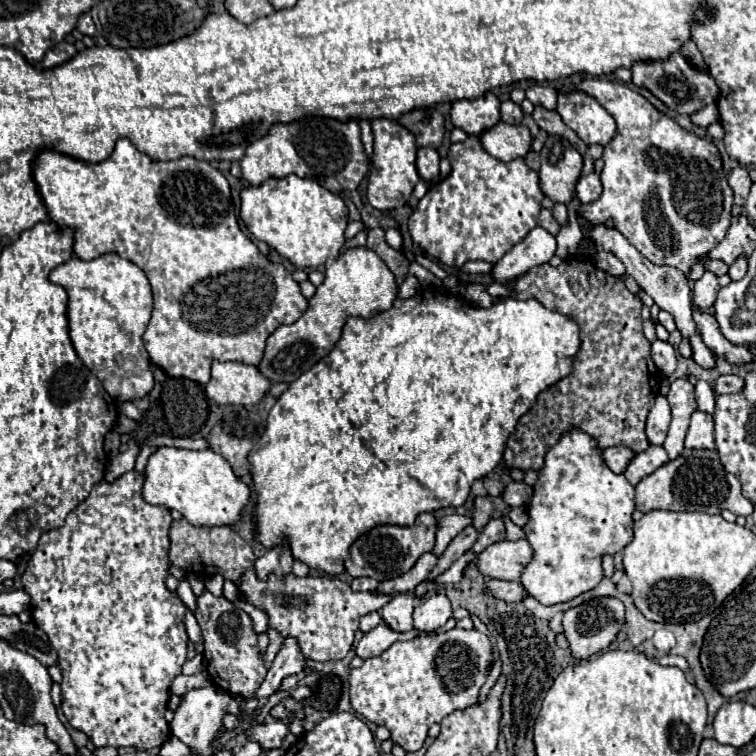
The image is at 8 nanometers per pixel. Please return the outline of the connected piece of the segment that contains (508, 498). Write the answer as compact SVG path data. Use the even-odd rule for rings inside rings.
M510 482L506 486L506 492L504 492L502 500L508 506L526 506L530 496L532 496L532 486L528 486L526 482Z

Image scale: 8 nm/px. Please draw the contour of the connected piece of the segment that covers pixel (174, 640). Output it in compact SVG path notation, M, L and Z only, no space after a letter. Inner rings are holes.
M132 470L126 472L124 476L120 476L114 484L108 482L100 482L92 488L90 496L68 514L66 522L62 528L58 530L50 530L46 532L40 542L36 552L32 554L26 572L22 574L22 584L24 590L30 594L32 602L30 602L30 612L32 618L36 622L36 626L40 630L46 632L46 636L50 638L52 646L58 652L58 668L62 670L62 710L64 716L68 718L70 726L76 730L82 730L92 742L94 746L134 746L138 750L152 750L162 746L168 738L170 738L170 728L168 722L164 720L164 712L166 712L166 702L170 696L170 682L182 672L182 666L186 662L186 646L188 646L188 634L184 628L184 612L186 606L182 604L182 600L174 594L168 592L164 586L164 578L168 576L168 530L172 524L172 516L170 510L164 506L152 506L148 504L142 496L140 496L140 488L144 486L144 474Z

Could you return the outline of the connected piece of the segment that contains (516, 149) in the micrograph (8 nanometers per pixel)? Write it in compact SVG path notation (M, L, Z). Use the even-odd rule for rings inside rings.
M498 122L492 130L482 134L482 146L486 152L502 162L522 158L532 150L532 134L526 126L510 126Z

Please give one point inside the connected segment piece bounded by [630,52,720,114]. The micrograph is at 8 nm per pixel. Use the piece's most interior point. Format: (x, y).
(680, 87)

